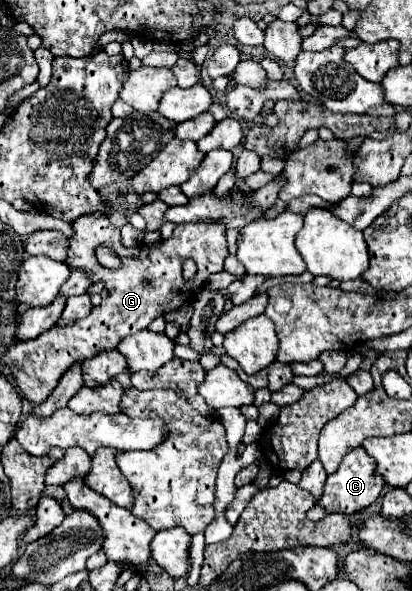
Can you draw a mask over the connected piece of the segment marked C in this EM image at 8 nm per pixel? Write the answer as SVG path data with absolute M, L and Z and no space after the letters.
M354 448L354 450L350 450L350 454L344 456L340 468L332 476L328 476L326 486L324 486L324 496L308 512L308 520L318 522L326 514L334 514L334 512L344 514L344 516L358 514L364 508L372 506L380 498L384 486L386 486L384 478L382 476L376 476L376 464L374 464L374 460L364 452L364 448Z

